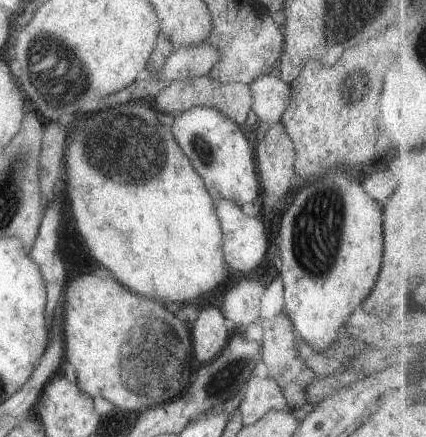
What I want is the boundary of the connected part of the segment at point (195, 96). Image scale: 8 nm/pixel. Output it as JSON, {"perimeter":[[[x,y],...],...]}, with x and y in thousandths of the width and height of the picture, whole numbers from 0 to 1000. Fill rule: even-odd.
{"perimeter":[[[495,174],[406,185],[364,224],[369,247],[373,247],[373,252],[383,259],[397,259],[415,265],[418,261],[430,261],[437,252],[458,245],[491,245],[521,256],[531,268],[552,277],[566,293],[575,288],[580,261],[589,256],[594,238],[592,211],[582,192],[519,192],[495,178]]]}

